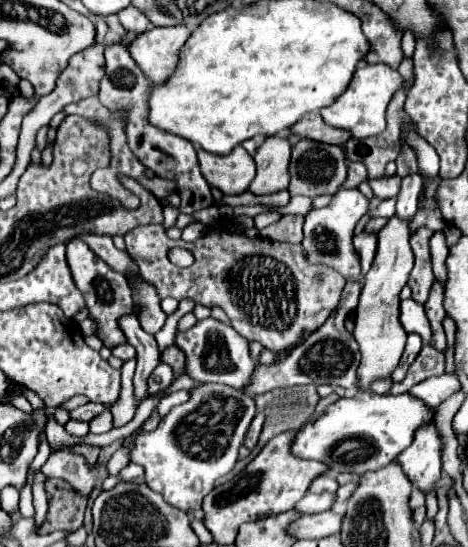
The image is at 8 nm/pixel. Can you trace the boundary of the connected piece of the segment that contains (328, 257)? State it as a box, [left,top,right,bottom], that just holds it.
[303,190,369,280]

